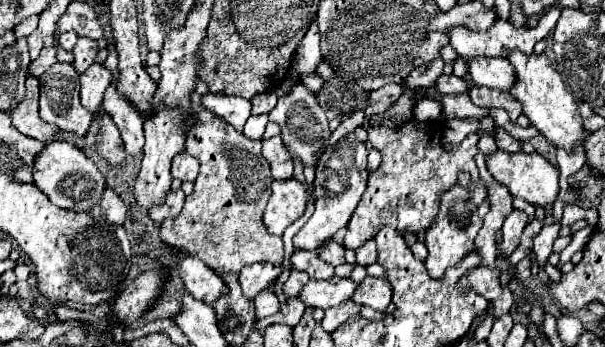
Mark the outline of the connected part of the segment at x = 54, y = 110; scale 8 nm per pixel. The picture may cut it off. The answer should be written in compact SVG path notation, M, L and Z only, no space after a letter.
M55 64L41 76L41 108L39 108L41 120L55 124L63 132L73 132L75 136L85 136L89 132L89 126L95 120L95 114L91 114L87 108L79 102L79 72L71 64Z

